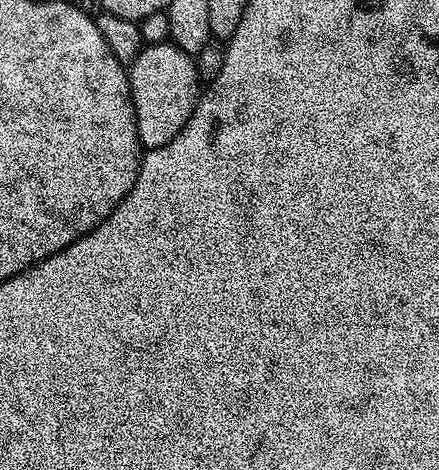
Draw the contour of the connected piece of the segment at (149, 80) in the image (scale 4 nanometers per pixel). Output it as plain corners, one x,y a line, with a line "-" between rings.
172,41
163,43
151,43
142,46
139,57
128,64
129,92
133,95
133,108
137,118
137,136
142,148
152,149
167,145
187,125
191,113
197,108
197,100
203,90
202,80
197,74
197,60
178,47

